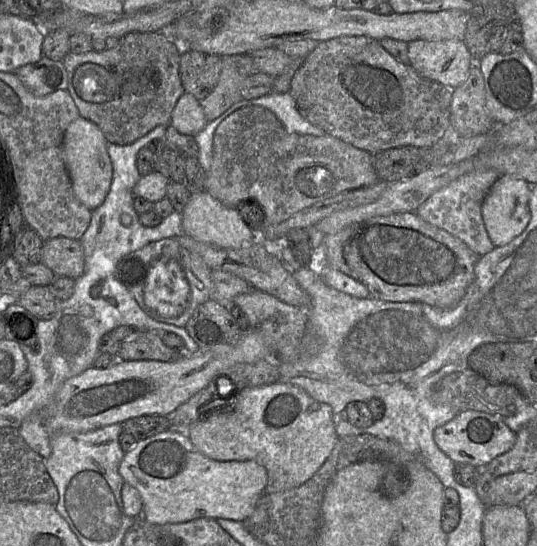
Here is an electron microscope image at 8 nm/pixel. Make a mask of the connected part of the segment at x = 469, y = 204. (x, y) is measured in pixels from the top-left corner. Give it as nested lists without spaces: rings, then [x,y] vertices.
[[[494,169],[465,174],[433,193],[415,212],[424,221],[460,239],[478,257],[482,257],[494,248],[484,225],[482,203],[500,176]]]

